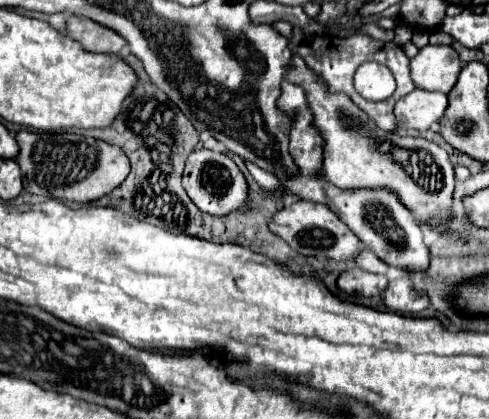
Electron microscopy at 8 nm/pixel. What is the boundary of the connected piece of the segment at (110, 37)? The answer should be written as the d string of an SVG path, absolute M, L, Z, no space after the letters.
M70 16L68 18L68 36L78 40L88 52L100 54L120 54L126 40L114 30L86 18L86 16Z

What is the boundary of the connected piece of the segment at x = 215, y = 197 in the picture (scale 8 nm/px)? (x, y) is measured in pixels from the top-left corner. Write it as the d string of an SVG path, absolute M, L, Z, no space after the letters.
M206 148L194 150L188 156L182 184L184 184L184 190L188 192L190 200L202 212L208 212L214 216L226 216L232 210L240 210L240 208L244 208L244 204L248 200L246 180L240 172L240 168L234 164L234 160L222 152L214 152L214 150L206 150Z

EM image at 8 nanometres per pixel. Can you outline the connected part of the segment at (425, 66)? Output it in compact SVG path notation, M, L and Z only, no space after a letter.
M424 46L410 62L412 80L422 90L448 94L458 80L462 62L452 46Z

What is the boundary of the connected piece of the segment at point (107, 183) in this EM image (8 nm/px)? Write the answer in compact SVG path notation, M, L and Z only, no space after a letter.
M20 130L16 134L20 144L20 154L16 162L20 164L24 176L24 188L38 196L60 198L68 202L94 202L122 184L130 172L128 156L120 146L100 142L90 136L80 134L48 134L48 132L28 132Z

